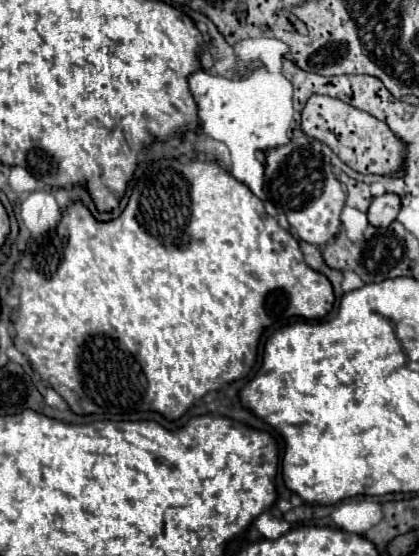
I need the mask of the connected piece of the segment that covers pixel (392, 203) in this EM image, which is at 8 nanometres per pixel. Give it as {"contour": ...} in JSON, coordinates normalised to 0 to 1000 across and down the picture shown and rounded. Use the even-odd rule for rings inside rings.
{"contour":[[[914,349],[905,356],[890,356],[881,378],[876,378],[876,392],[881,392],[881,403],[900,406],[900,410],[919,410],[924,403],[933,403],[947,385],[952,385],[952,353],[943,349]]]}

